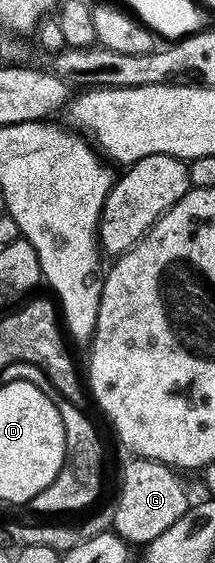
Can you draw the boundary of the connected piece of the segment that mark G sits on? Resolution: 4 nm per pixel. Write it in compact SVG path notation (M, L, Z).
M132 458L124 468L124 477L120 480L120 497L116 500L116 509L112 512L112 524L116 535L127 540L129 545L143 546L150 543L158 534L170 530L182 514L190 507L188 492L180 485L180 480L169 465L159 460Z

